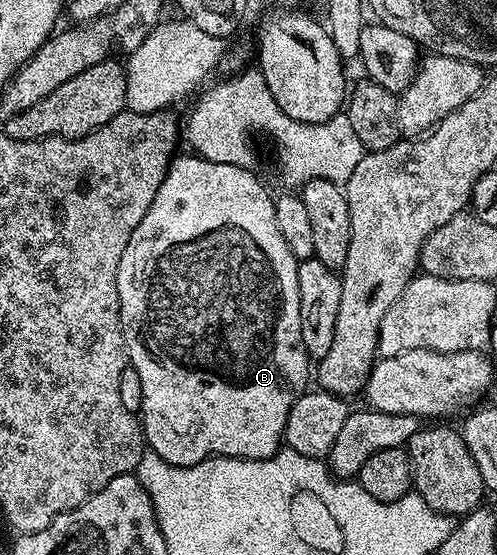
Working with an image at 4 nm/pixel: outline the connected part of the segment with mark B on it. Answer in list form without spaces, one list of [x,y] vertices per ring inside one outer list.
[[[195,153],[177,154],[172,162],[168,164],[168,172],[162,181],[162,185],[158,189],[158,193],[154,197],[154,201],[150,205],[150,209],[146,209],[146,217],[142,217],[142,221],[138,225],[138,229],[134,229],[134,233],[130,237],[130,241],[126,245],[126,253],[122,253],[122,261],[118,265],[118,301],[120,302],[120,324],[124,330],[124,350],[128,353],[129,364],[138,373],[138,378],[142,380],[142,405],[139,414],[142,416],[142,426],[144,428],[144,442],[154,453],[158,453],[158,457],[162,457],[162,461],[166,461],[170,465],[178,465],[179,467],[189,467],[203,459],[210,459],[214,455],[229,455],[235,459],[265,459],[270,457],[276,451],[279,451],[284,438],[284,430],[286,429],[286,421],[290,414],[291,406],[298,401],[300,395],[305,393],[310,383],[310,360],[307,353],[304,352],[302,345],[302,333],[300,332],[300,310],[298,309],[298,260],[294,257],[294,253],[290,253],[290,249],[286,245],[286,240],[282,237],[282,233],[278,229],[278,220],[274,218],[274,199],[266,188],[260,184],[260,179],[255,174],[255,170],[247,167],[239,167],[238,165],[222,165],[221,163],[211,163],[208,159],[203,159],[201,155]]]

